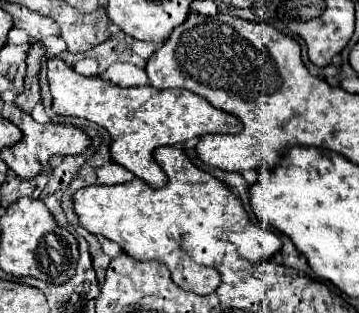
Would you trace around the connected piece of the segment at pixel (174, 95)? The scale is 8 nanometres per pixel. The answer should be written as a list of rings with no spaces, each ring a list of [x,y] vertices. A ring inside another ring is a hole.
[[[53,57],[47,61],[47,81],[53,97],[53,111],[59,115],[73,115],[93,121],[107,129],[111,137],[111,159],[131,171],[149,187],[163,187],[167,177],[153,159],[153,151],[161,145],[183,143],[205,133],[239,133],[241,121],[235,115],[215,109],[199,95],[185,89],[153,89],[145,87],[119,87],[101,77],[83,77],[73,71],[63,59]]]

